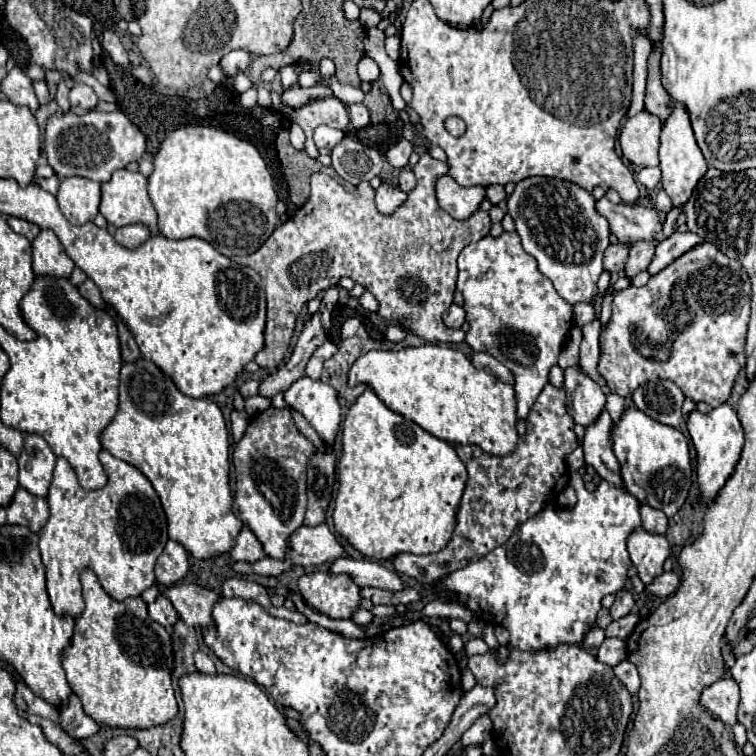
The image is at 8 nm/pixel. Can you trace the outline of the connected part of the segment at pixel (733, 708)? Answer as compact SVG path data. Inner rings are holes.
M719 679L701 693L701 705L707 707L725 725L733 727L737 723L739 687L733 679Z

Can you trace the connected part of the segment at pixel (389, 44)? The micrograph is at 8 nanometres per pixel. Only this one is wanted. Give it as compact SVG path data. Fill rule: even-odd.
M395 35L386 37L385 48L391 59L398 61L400 57L400 37Z

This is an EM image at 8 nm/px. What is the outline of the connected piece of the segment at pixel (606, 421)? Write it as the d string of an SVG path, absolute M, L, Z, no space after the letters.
M607 409L601 411L597 421L593 425L585 427L585 437L583 437L583 451L585 451L585 463L591 465L605 481L621 487L621 475L619 475L619 465L611 449L609 441L609 431L611 431L611 417Z

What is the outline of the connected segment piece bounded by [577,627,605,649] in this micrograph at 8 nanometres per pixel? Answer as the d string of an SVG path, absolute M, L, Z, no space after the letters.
M591 629L587 635L585 635L585 641L581 641L581 643L577 643L577 647L587 647L587 649L597 649L601 643L603 643L603 639L605 639L605 633L603 633L603 629Z

